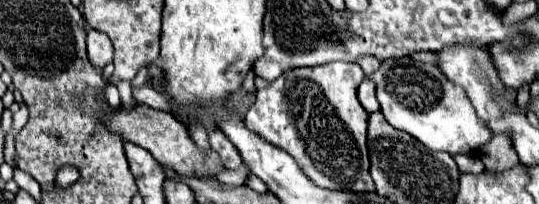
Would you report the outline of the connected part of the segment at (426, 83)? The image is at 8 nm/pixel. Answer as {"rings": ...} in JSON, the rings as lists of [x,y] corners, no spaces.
{"rings":[[[409,56],[391,58],[389,62],[381,62],[381,66],[369,74],[369,80],[377,88],[377,100],[385,120],[393,128],[415,136],[431,150],[443,150],[451,156],[471,154],[493,138],[493,132],[477,118],[467,94],[449,82],[435,64],[415,62]]]}

